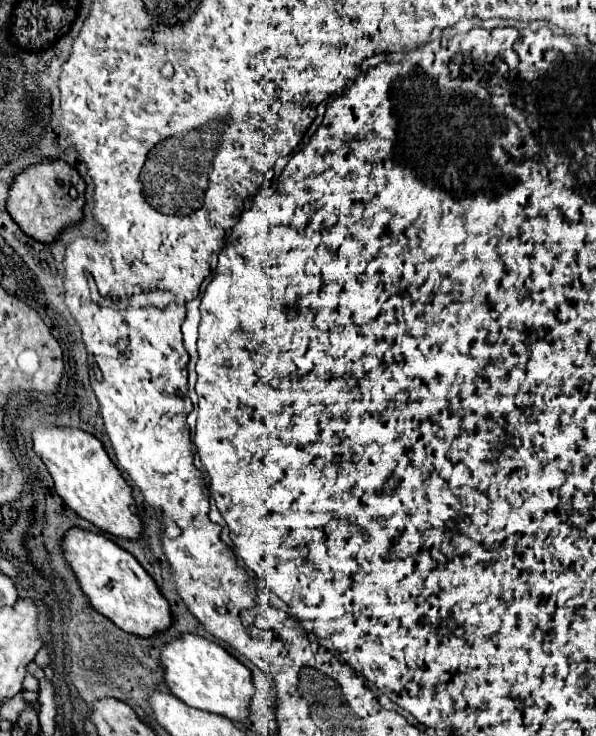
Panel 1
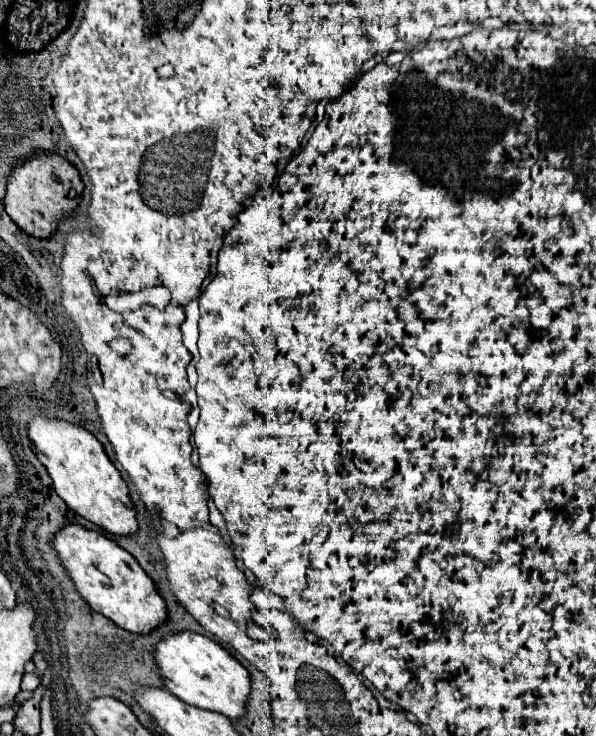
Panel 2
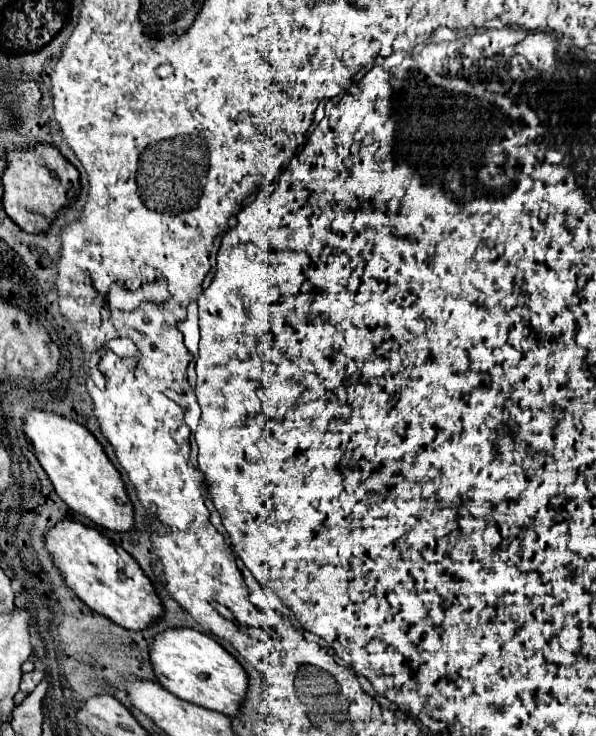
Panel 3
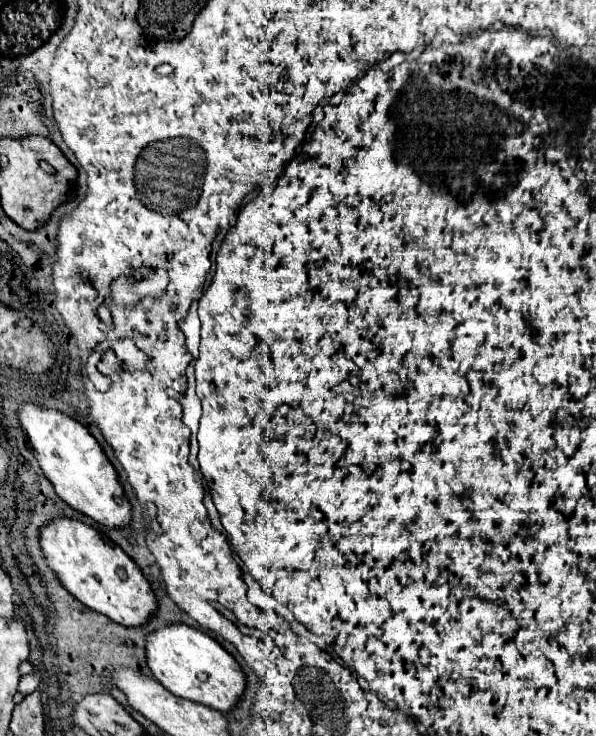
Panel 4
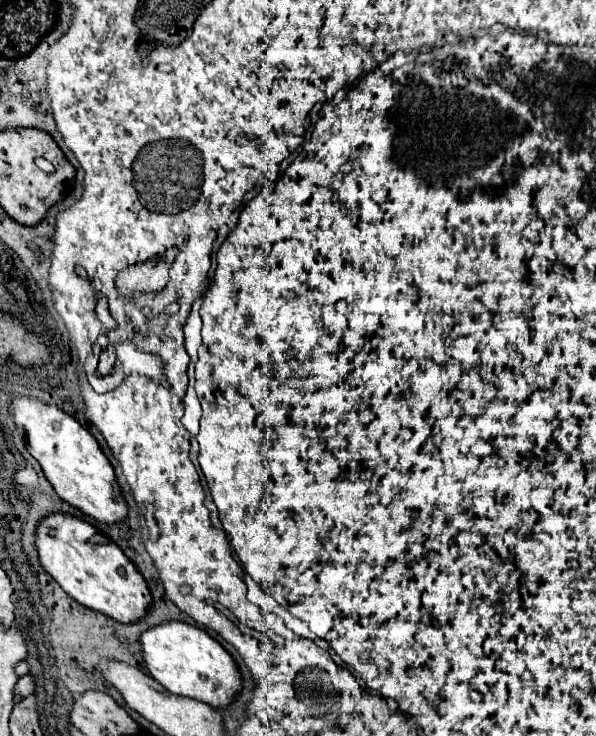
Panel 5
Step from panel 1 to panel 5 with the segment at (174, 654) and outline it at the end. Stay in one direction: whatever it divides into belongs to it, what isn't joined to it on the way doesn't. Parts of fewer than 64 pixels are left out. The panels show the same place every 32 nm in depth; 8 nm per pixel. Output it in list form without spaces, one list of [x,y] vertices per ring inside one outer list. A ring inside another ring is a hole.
[[[166,620],[164,624],[152,626],[140,634],[140,650],[144,668],[154,680],[174,694],[196,698],[210,704],[212,708],[226,708],[234,700],[234,694],[242,688],[234,658],[206,630],[198,626]]]

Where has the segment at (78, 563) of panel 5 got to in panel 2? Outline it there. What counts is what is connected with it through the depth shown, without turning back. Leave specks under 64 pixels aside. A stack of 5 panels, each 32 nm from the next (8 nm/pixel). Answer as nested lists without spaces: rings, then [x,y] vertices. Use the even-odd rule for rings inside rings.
[[[64,524],[54,532],[50,546],[86,604],[110,618],[116,626],[128,632],[146,634],[166,620],[166,604],[156,592],[154,582],[146,576],[136,558],[114,540],[80,524]]]

